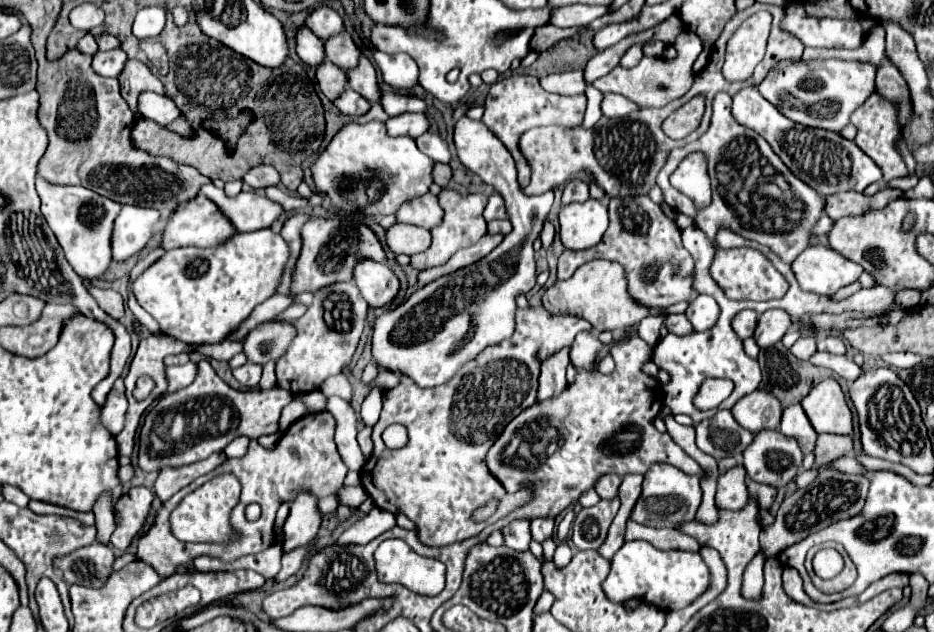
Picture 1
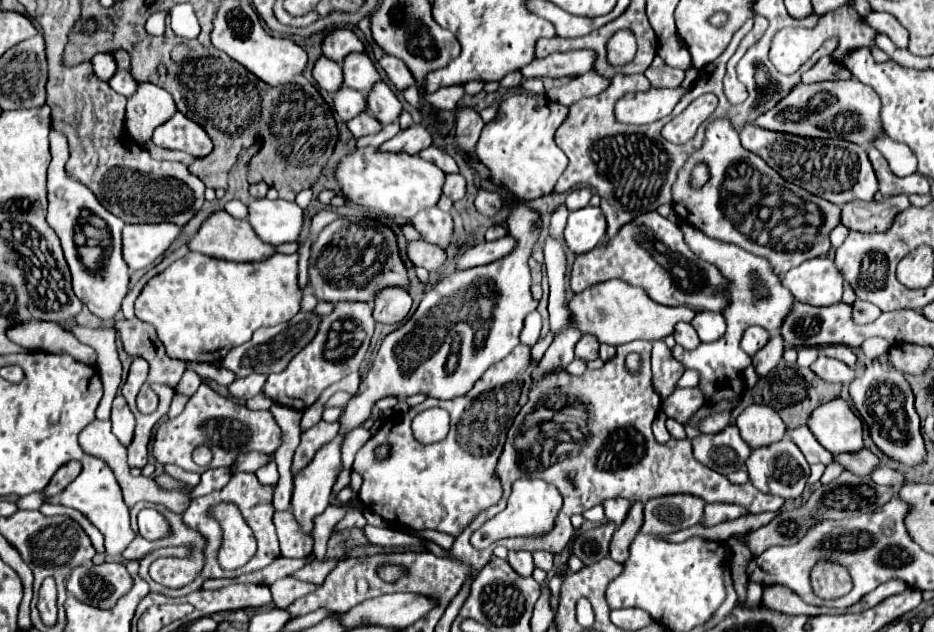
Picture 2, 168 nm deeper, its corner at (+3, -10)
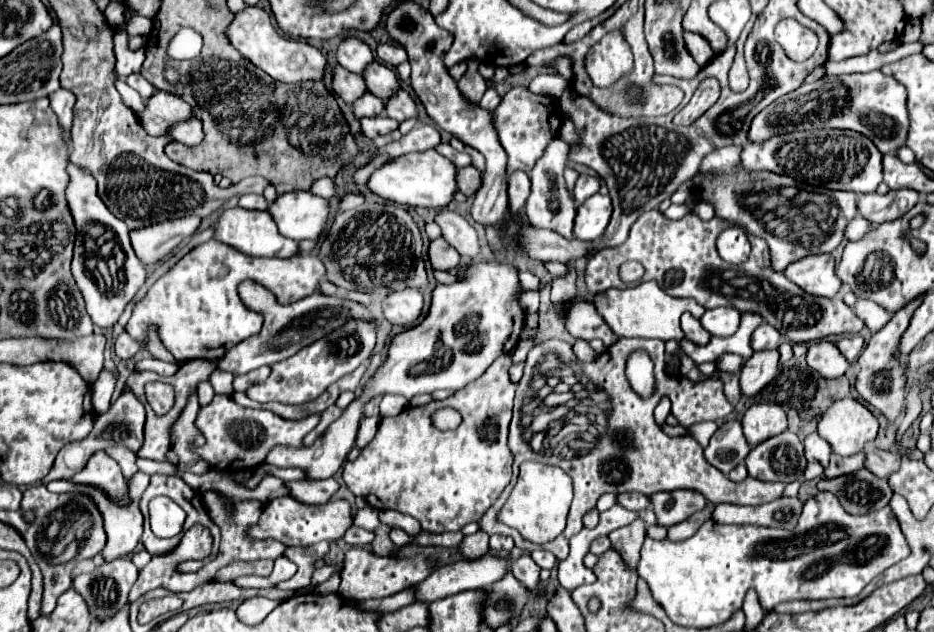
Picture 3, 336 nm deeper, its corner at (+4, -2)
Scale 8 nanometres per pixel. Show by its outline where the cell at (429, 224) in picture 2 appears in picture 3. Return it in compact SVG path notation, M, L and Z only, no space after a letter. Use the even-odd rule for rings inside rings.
M442 209L436 217L436 223L442 227L444 239L456 247L456 251L462 257L474 259L480 255L480 243L478 243L478 235L476 229L456 211L450 209Z

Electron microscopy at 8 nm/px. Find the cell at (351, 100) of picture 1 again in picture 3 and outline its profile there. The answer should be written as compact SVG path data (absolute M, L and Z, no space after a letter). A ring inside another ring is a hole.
M364 117L364 119L360 119L360 123L362 123L364 135L370 137L370 139L374 139L374 137L378 137L378 135L392 133L392 131L398 129L398 121L394 121L394 119L390 119L390 117L372 117L372 119Z

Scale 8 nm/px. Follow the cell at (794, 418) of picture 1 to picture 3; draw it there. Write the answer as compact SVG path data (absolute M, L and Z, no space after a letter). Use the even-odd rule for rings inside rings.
M812 433L812 435L806 437L804 449L806 449L806 459L808 461L818 461L822 467L826 467L826 463L830 461L832 449L818 433Z

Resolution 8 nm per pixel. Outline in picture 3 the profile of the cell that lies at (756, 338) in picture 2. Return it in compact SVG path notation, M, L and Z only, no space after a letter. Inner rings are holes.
M762 323L754 335L752 335L752 349L754 351L766 351L766 349L778 349L782 341L780 331L770 327L768 323Z

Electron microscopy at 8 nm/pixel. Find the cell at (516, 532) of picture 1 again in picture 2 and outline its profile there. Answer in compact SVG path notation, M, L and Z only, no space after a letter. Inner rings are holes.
M509 551L507 555L509 565L523 577L529 577L533 573L533 557L529 551Z

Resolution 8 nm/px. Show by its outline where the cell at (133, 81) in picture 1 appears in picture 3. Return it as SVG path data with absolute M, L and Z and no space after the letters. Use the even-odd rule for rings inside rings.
M156 91L140 115L140 123L150 135L168 135L170 127L188 119L192 119L192 107L168 91Z

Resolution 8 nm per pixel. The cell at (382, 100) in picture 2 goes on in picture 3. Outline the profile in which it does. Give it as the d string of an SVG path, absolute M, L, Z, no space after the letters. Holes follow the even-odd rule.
M402 89L392 99L388 99L388 103L386 103L386 115L390 119L396 119L398 123L402 123L406 119L418 119L418 109L416 109L416 103L410 97L410 93L406 93Z

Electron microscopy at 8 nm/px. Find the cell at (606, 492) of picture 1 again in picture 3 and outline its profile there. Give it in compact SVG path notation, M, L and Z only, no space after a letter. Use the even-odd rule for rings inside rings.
M620 493L618 495L618 503L626 509L632 509L632 511L640 511L640 509L646 509L650 507L650 497L642 495L642 493Z

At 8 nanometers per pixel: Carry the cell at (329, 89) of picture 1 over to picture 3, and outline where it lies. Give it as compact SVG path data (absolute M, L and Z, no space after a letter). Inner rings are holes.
M366 93L364 97L360 97L360 99L354 103L352 109L354 109L354 115L356 115L356 117L376 117L376 115L384 113L386 101L384 101L384 99L378 99L376 95Z

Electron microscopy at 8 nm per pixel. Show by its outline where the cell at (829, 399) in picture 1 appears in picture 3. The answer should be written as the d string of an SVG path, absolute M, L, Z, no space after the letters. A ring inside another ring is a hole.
M846 397L834 401L818 423L818 435L826 439L836 455L860 453L878 433L878 419L860 401Z

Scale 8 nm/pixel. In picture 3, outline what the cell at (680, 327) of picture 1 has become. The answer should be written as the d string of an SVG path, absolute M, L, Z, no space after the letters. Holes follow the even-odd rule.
M690 313L682 315L682 331L686 335L686 339L690 339L696 345L706 345L710 341L710 333L700 325L698 319L694 319Z

